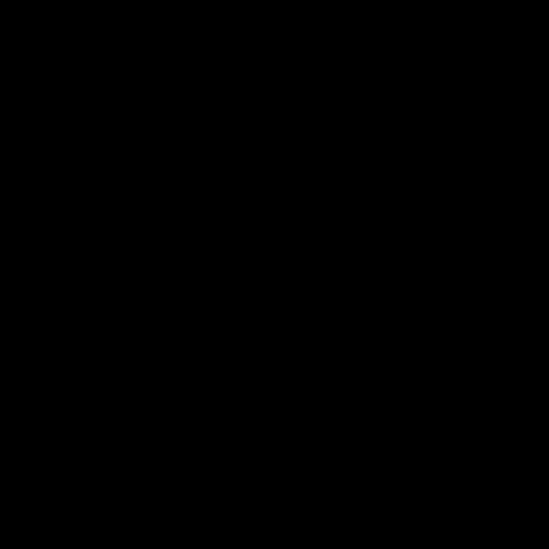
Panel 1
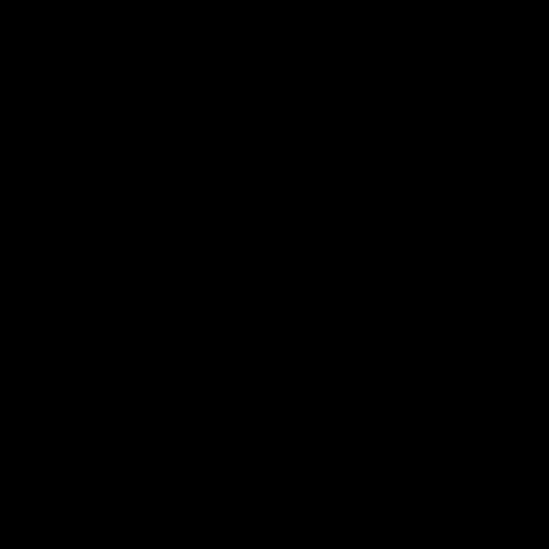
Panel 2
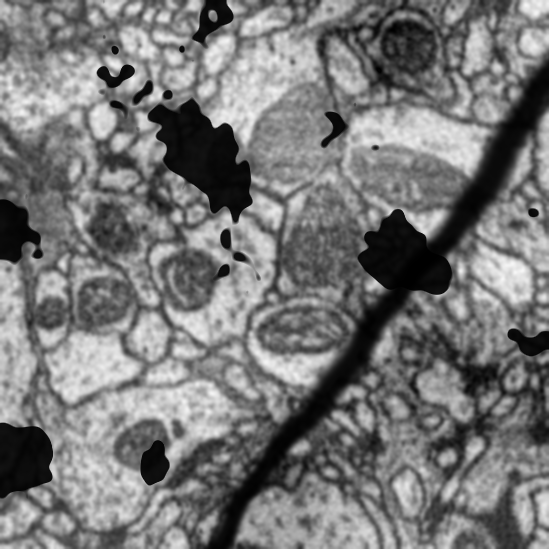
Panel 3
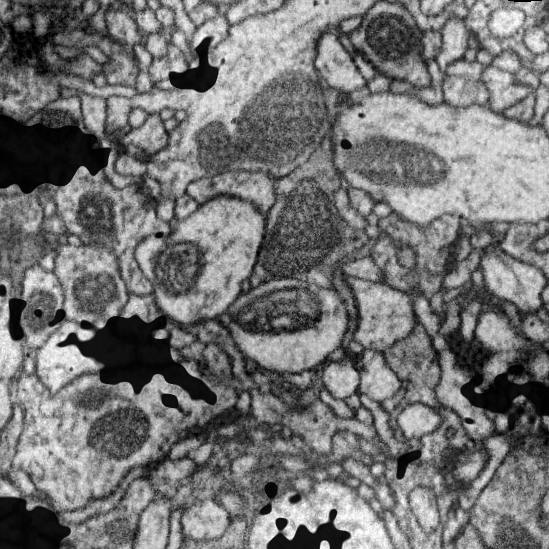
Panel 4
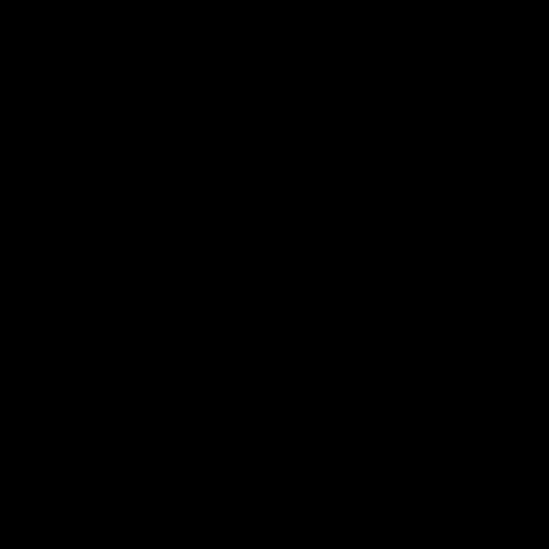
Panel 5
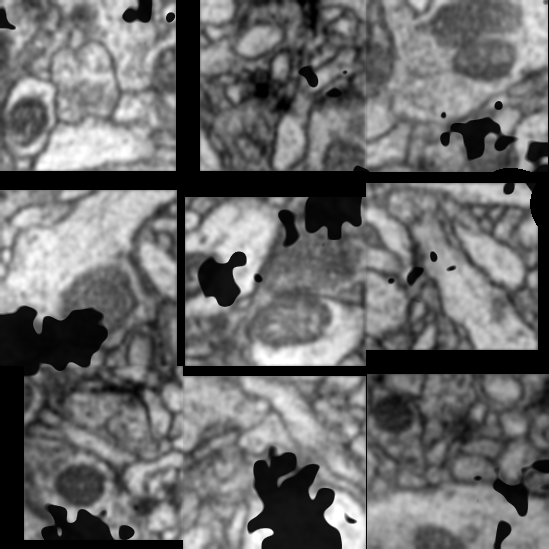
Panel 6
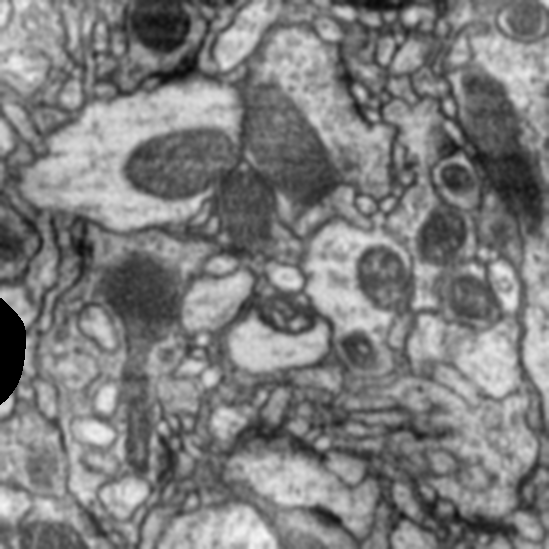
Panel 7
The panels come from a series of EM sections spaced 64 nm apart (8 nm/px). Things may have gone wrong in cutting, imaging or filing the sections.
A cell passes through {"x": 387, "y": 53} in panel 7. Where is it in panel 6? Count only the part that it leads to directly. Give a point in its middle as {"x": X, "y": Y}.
{"x": 174, "y": 396}

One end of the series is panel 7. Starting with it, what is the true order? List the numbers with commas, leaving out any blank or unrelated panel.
7, 3, 4, 6

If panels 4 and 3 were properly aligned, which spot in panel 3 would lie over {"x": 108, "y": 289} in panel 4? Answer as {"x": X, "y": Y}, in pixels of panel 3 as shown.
{"x": 120, "y": 297}

